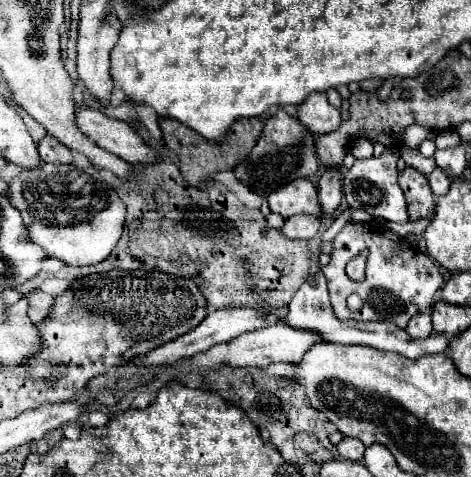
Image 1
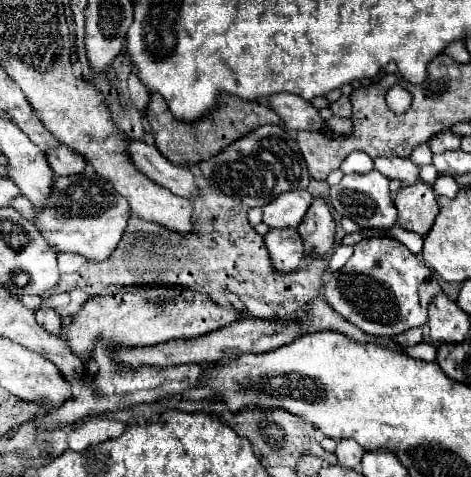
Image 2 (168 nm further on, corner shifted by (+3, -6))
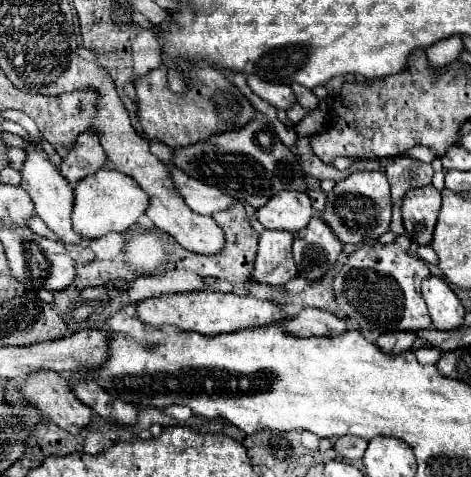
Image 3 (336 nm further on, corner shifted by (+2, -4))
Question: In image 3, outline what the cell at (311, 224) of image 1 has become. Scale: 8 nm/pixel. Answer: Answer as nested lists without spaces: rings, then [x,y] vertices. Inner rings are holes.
[[[264,231],[258,241],[258,253],[254,259],[252,281],[266,285],[286,285],[296,277],[296,265],[292,259],[292,233]]]

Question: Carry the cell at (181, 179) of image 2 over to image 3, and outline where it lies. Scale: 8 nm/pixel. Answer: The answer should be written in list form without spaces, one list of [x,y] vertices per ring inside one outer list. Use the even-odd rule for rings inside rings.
[[[170,167],[170,169],[172,169],[172,179],[174,179],[178,191],[182,193],[186,205],[192,211],[196,211],[200,215],[212,215],[220,209],[230,209],[230,205],[234,205],[234,199],[230,195],[224,195],[222,191],[218,191],[202,181],[196,181],[174,167]]]

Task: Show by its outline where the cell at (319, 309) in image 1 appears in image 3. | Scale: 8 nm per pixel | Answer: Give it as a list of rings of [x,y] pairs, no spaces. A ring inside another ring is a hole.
[[[420,347],[414,353],[422,365],[434,365],[440,359],[440,351],[434,349],[434,347]]]

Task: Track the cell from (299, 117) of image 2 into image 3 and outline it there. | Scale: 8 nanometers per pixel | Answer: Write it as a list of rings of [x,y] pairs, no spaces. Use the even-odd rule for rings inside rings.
[[[248,77],[248,85],[250,89],[264,101],[268,101],[270,105],[274,105],[276,109],[282,109],[282,111],[288,111],[290,105],[296,103],[294,99],[294,93],[288,85],[274,85],[274,83],[268,83],[268,81],[262,81],[260,77]]]

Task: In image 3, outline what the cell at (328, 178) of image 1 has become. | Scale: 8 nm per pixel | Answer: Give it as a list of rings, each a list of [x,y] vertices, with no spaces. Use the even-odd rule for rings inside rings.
[[[314,217],[306,229],[294,235],[292,253],[298,275],[308,281],[318,281],[336,265],[338,255],[342,253],[342,243],[324,221]]]

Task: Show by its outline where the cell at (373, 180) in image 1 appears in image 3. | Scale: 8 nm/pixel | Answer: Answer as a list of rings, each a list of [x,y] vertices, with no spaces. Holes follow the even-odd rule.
[[[380,171],[354,173],[348,179],[336,183],[332,191],[326,193],[326,205],[324,211],[320,213],[320,219],[326,225],[330,225],[338,241],[352,245],[358,245],[358,239],[376,241],[380,235],[384,235],[390,229],[390,217],[392,217],[390,185],[386,181],[386,175]]]

